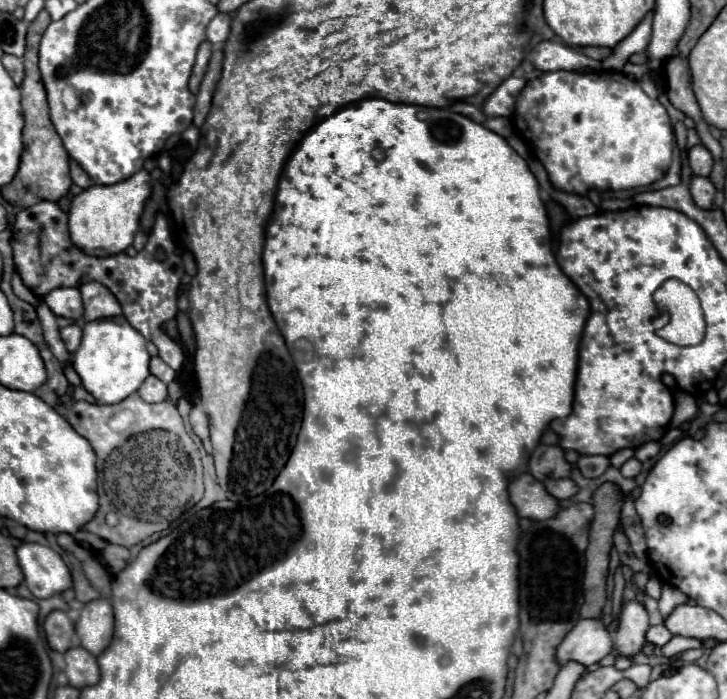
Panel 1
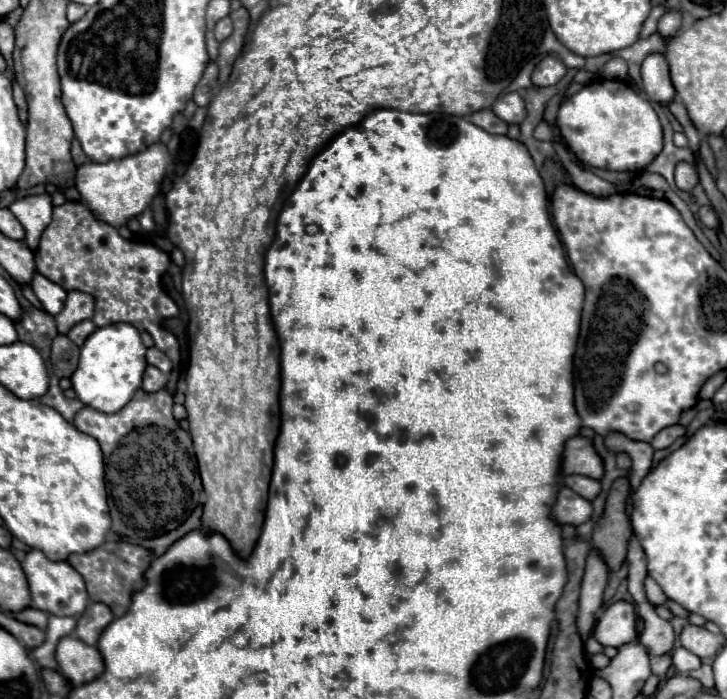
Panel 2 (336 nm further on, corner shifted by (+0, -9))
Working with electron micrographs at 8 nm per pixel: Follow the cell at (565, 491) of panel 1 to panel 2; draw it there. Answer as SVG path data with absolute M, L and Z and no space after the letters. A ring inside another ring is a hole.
M566 475L564 477L564 485L570 487L572 491L580 493L588 501L592 501L600 493L600 481L584 477L584 475Z

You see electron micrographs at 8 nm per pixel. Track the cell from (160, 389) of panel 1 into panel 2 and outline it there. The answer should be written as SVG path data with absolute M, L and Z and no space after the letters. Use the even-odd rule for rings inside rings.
M148 365L146 371L144 371L142 389L148 391L148 393L154 393L154 391L160 391L160 389L164 389L164 387L166 387L166 375L164 375L160 369Z

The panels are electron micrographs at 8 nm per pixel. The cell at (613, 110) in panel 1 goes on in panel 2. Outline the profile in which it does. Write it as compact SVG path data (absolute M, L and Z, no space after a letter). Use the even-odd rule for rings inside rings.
M602 79L582 87L576 95L572 95L566 103L560 105L556 121L568 149L574 151L574 155L582 163L592 167L610 169L610 171L642 171L662 151L662 127L656 111L652 109L648 99L634 93L624 81Z

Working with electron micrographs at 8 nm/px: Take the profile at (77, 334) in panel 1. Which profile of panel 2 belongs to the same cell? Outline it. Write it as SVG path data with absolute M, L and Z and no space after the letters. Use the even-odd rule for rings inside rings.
M82 321L80 325L74 325L74 327L68 331L68 337L70 337L78 347L82 347L84 341L86 341L86 337L88 337L94 329L96 329L96 325L94 325L92 321Z

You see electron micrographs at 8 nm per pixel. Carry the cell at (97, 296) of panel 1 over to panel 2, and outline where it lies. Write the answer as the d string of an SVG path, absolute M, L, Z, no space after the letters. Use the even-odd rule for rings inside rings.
M70 291L64 309L54 317L58 333L68 333L76 323L92 319L92 313L94 313L92 297L82 291Z

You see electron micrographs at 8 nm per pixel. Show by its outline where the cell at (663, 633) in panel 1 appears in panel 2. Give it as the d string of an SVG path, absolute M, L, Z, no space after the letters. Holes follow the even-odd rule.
M682 647L672 651L672 663L678 673L688 673L688 671L700 669L700 665L702 665L700 657L696 657L694 653L690 653L688 649L682 649Z

